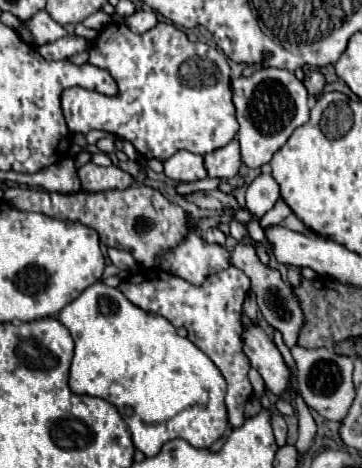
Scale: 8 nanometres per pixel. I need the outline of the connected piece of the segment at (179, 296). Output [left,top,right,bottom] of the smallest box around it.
[119,266,253,428]

